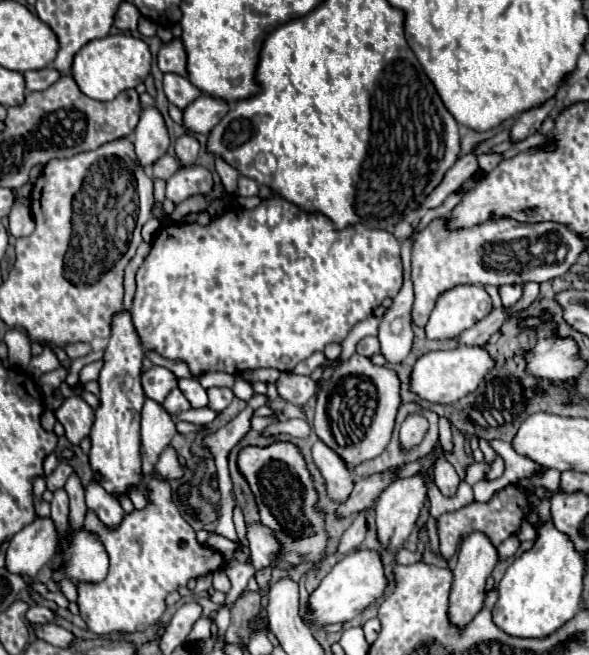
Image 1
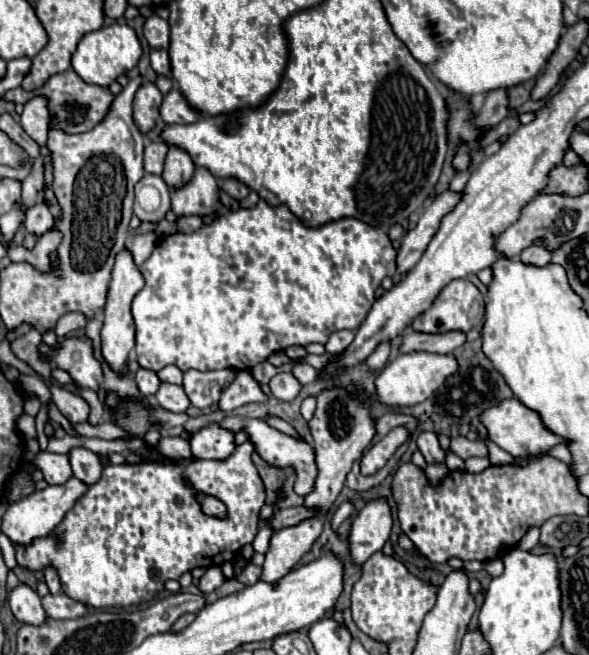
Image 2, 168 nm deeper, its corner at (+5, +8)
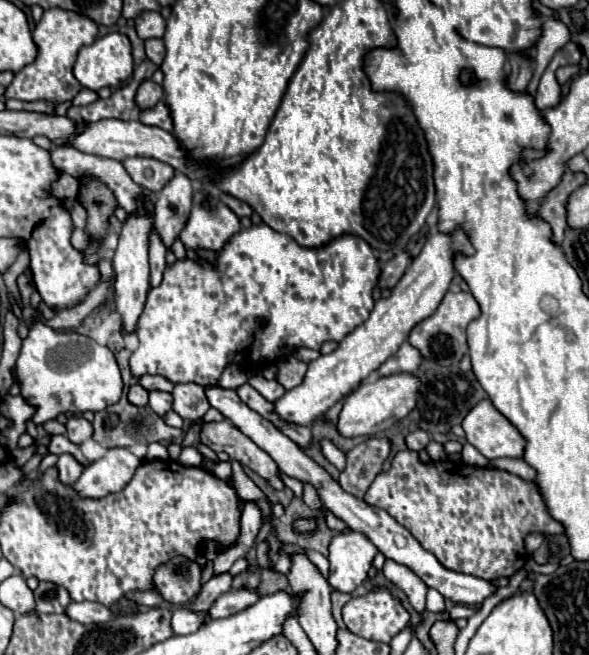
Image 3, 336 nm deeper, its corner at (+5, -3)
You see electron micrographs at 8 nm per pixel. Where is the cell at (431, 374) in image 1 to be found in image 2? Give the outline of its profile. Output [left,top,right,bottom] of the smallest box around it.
[375,353,457,407]

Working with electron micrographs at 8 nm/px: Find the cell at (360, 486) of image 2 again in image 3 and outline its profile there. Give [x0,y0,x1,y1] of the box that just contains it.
[339,438,391,498]

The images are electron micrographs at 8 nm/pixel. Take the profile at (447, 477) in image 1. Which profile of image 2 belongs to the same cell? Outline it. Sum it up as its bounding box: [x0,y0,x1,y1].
[417,431,445,463]

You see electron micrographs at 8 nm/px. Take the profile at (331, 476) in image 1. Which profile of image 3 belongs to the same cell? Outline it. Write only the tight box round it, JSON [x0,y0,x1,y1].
[199,420,285,490]

